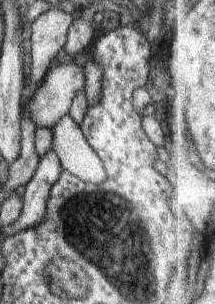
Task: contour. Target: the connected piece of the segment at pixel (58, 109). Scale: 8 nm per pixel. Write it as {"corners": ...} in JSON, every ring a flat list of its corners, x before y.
{"corners":[[72,61,51,67,22,110,29,113,36,128,51,129,68,113,75,93,84,87,83,67,75,65]]}

